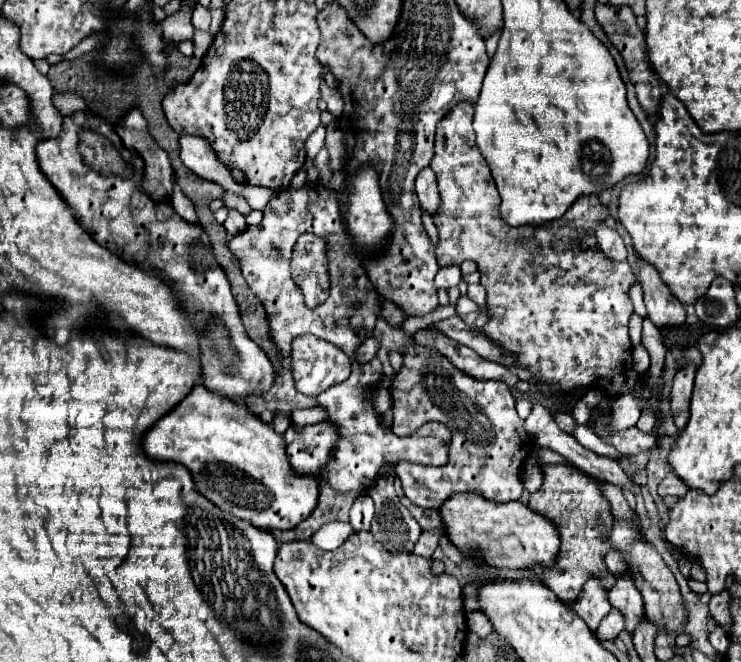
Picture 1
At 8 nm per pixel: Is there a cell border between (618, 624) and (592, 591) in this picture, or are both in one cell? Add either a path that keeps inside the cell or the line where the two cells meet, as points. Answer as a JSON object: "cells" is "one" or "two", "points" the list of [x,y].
{"cells":"two","points":[[596,632],[596,629],[598,629],[600,623],[604,620],[604,617],[607,617],[608,613],[610,613],[610,611],[613,608]]}

